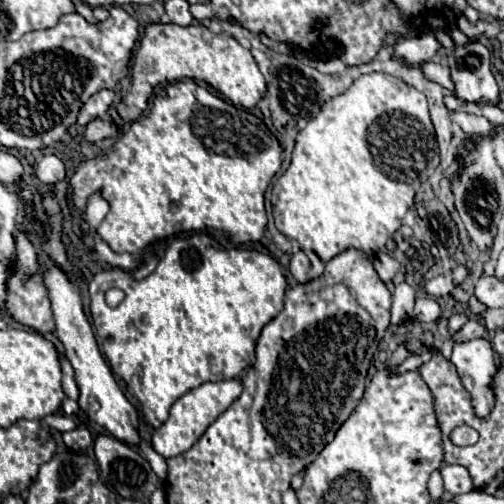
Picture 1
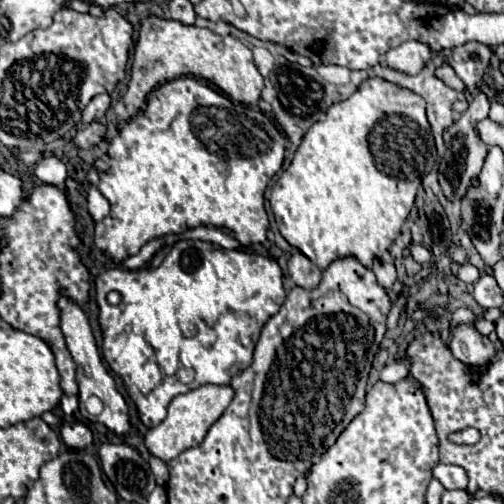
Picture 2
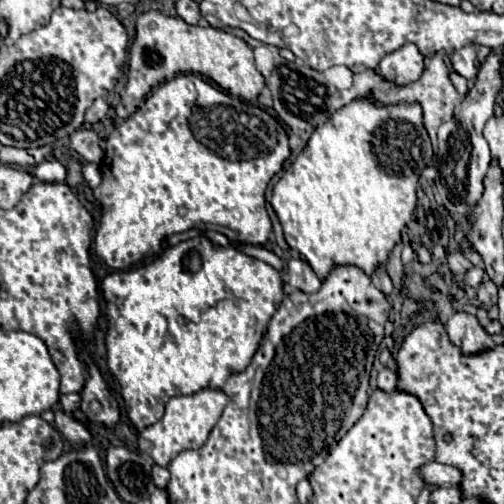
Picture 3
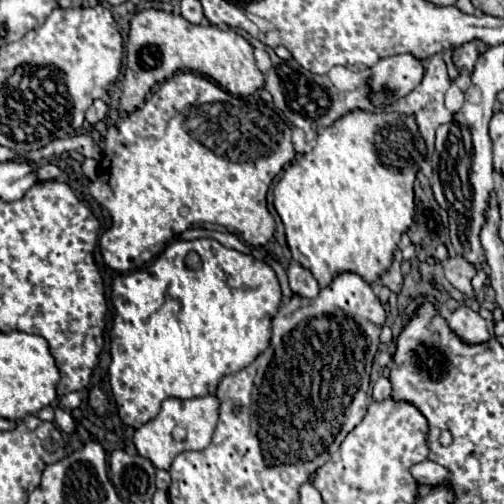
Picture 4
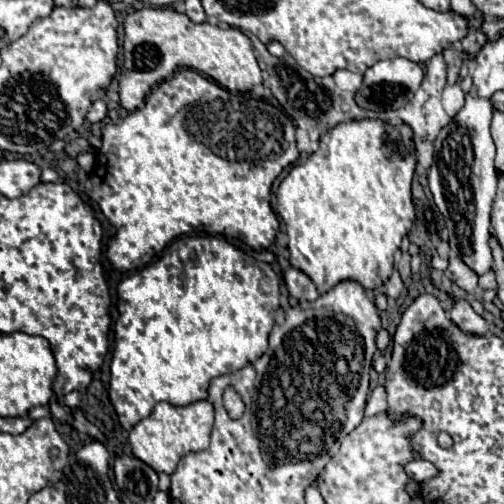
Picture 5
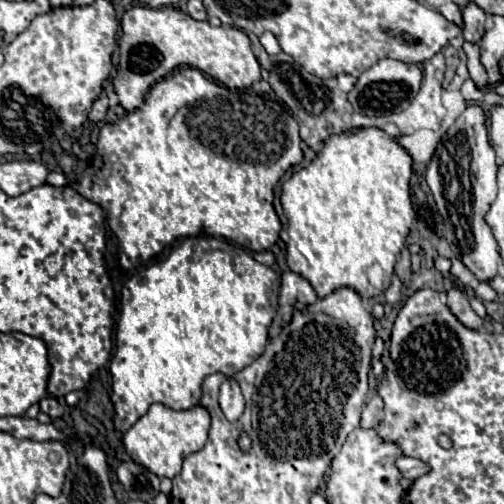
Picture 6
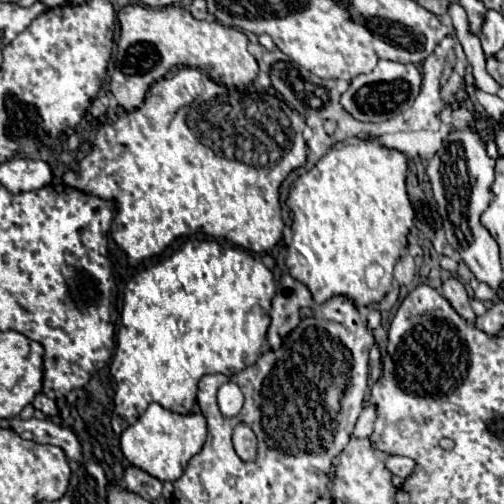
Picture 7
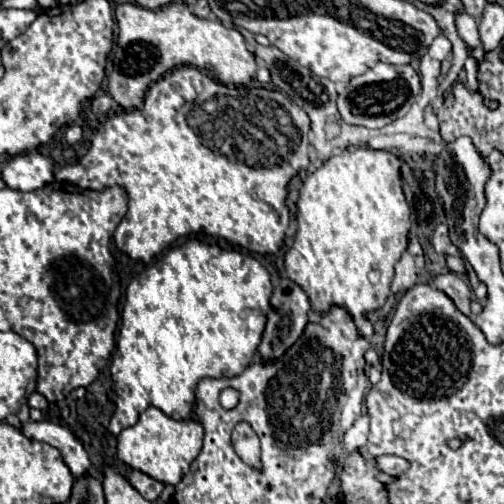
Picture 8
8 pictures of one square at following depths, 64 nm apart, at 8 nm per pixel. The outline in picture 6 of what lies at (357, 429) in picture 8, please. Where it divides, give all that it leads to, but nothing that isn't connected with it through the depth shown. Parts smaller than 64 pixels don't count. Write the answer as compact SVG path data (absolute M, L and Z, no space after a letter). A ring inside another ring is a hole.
M374 394L372 398L370 398L370 402L364 406L364 410L362 410L362 418L360 418L360 428L362 430L370 430L370 428L374 428L378 422L380 422L380 418L382 418L382 400Z

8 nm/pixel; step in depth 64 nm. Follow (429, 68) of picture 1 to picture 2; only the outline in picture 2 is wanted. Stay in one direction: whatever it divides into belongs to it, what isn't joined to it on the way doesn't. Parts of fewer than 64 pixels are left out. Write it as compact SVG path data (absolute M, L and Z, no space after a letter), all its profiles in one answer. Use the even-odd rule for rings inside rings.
M444 64L442 68L440 68L440 72L436 72L436 76L440 76L450 88L454 88L454 90L458 90L458 92L464 92L464 82L456 76L456 72L448 66L448 64Z

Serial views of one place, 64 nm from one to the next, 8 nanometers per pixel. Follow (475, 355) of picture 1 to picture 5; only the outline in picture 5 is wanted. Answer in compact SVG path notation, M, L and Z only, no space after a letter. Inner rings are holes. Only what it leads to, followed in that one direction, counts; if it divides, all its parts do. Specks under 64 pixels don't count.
M460 298L454 300L454 304L452 304L452 308L450 308L450 318L452 318L464 332L470 332L470 334L486 334L486 332L488 332L488 326L486 326L484 318L478 316L466 300L460 300Z

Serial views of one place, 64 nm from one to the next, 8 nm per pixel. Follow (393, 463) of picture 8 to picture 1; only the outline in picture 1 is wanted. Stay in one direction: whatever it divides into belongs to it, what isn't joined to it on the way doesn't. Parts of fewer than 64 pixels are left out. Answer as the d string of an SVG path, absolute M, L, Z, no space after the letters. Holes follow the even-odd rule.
M442 466L440 474L444 478L444 488L448 494L472 492L472 478L464 466Z

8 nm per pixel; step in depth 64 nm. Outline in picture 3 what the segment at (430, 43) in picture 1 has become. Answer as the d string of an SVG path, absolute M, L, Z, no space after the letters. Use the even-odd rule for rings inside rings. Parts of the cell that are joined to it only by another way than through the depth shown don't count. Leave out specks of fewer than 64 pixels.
M406 44L404 48L384 56L376 68L376 72L384 78L394 82L396 86L406 86L416 82L422 76L424 58L420 56L414 44Z

